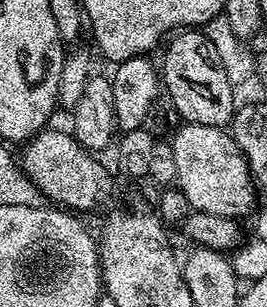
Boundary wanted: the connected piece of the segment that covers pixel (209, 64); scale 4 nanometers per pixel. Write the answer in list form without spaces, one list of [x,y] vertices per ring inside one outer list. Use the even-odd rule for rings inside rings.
[[[197,28],[175,32],[165,42],[165,49],[162,65],[160,61],[160,81],[181,120],[191,125],[229,126],[236,112],[236,89],[228,81],[220,55],[205,32]]]

